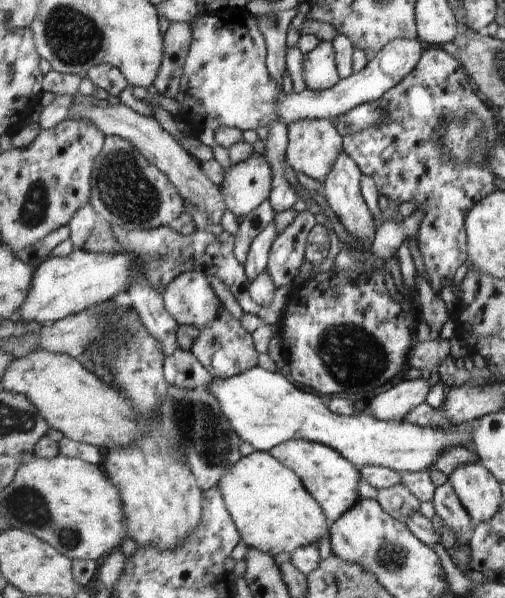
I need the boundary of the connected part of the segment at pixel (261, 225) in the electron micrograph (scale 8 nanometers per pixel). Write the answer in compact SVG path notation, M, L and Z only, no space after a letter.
M268 198L254 208L248 216L244 216L239 220L238 231L235 235L234 258L238 260L240 265L246 264L248 250L252 242L259 236L260 232L266 229L277 214L274 213Z

